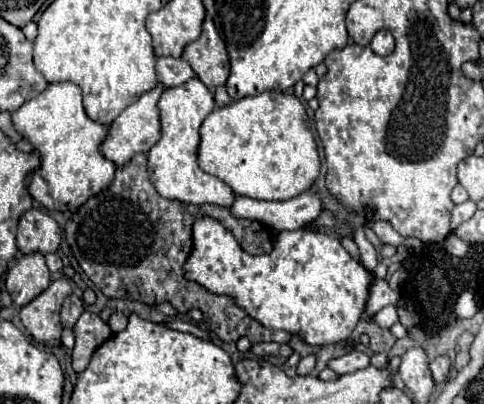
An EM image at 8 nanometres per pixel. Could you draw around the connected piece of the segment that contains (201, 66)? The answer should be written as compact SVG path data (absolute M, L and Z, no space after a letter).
M205 19L201 37L185 47L181 59L193 67L207 87L225 85L229 77L229 55L211 19Z

